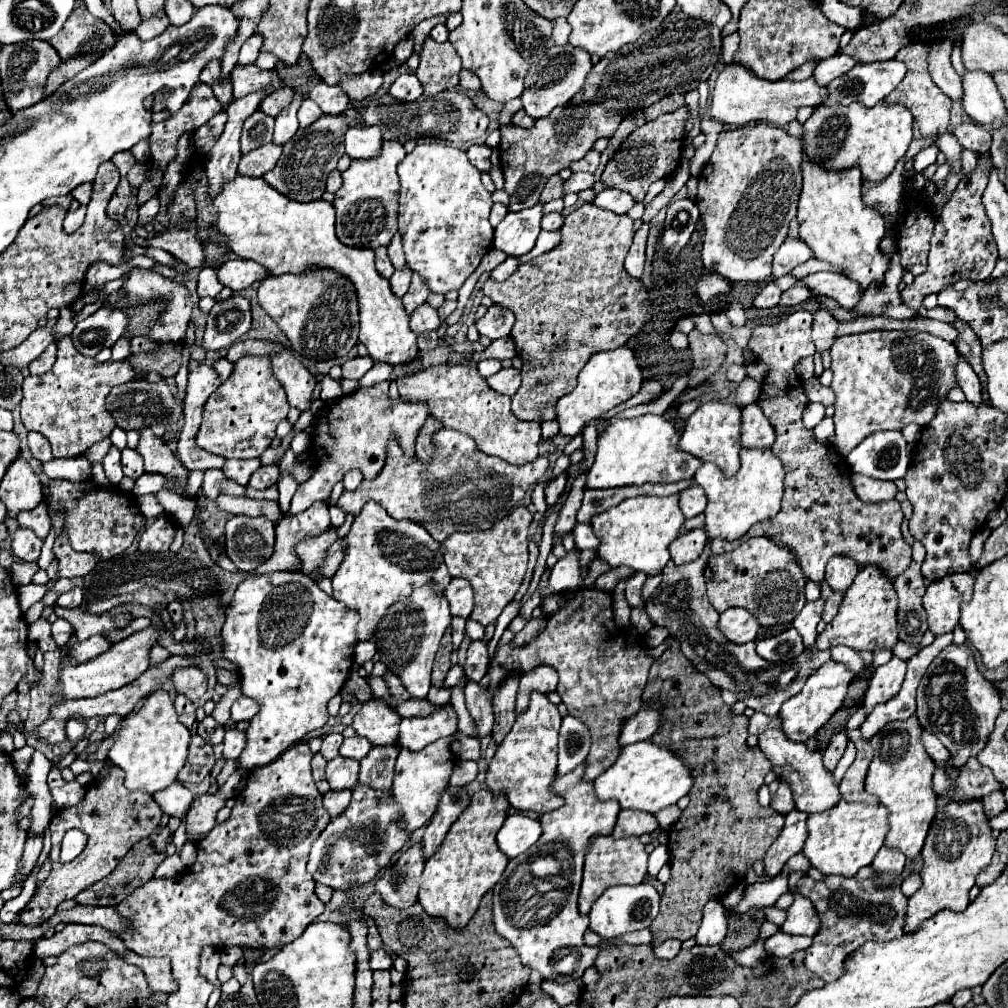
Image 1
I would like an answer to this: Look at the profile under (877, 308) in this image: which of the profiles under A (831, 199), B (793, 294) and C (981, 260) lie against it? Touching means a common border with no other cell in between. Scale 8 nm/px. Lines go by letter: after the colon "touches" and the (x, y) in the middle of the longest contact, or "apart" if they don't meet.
A: touches (883, 277)
B: apart
C: touches (906, 305)

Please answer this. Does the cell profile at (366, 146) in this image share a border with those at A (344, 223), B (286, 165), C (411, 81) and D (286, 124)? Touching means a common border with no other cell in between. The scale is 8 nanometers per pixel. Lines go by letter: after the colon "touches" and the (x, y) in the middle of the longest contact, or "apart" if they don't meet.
A: touches (370, 157)
B: touches (343, 138)
C: apart
D: apart

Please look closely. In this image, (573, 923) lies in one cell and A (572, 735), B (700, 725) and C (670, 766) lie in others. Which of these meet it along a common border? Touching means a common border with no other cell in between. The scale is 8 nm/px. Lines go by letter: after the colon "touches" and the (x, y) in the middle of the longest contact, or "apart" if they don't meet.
A: touches (569, 772)
B: touches (651, 935)
C: touches (604, 800)

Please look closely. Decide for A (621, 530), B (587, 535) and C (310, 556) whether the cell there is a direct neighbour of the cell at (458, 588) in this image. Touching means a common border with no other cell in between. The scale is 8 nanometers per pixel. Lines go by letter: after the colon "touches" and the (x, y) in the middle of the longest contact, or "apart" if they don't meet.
A: apart
B: apart
C: apart

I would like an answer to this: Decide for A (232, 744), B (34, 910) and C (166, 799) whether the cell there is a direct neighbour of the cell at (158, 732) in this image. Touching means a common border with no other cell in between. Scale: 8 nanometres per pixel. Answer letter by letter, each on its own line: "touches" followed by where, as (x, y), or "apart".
A: apart
B: touches (125, 784)
C: touches (165, 788)

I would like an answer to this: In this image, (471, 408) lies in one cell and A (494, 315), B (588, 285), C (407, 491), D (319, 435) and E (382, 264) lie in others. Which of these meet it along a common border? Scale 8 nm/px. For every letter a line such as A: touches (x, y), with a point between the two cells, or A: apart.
A: apart
B: touches (517, 417)
C: touches (488, 453)
D: touches (418, 402)
E: apart

